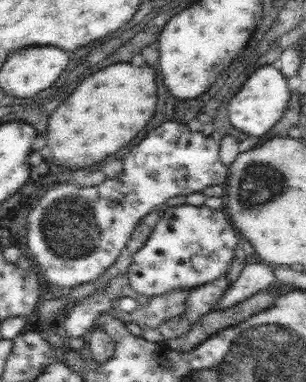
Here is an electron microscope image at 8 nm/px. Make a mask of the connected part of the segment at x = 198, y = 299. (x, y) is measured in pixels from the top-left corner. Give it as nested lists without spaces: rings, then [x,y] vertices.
[[[223,275],[219,279],[210,281],[210,284],[204,284],[191,290],[186,299],[187,311],[197,313],[200,317],[212,312],[229,287],[226,276]]]

